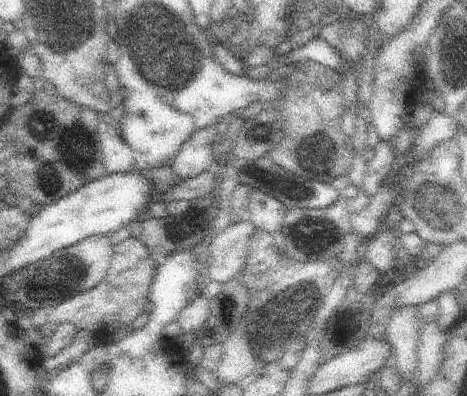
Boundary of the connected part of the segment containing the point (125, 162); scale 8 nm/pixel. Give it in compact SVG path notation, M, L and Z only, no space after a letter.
M99 114L97 140L107 174L125 174L135 170L135 158L129 144L121 136L121 126L111 114Z

